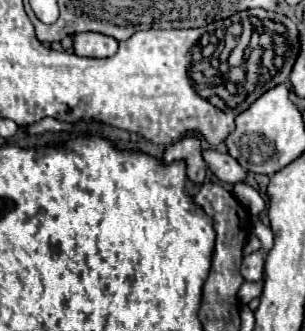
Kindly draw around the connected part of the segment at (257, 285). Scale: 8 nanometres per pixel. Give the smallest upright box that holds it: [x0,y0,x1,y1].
[238,282,264,304]

